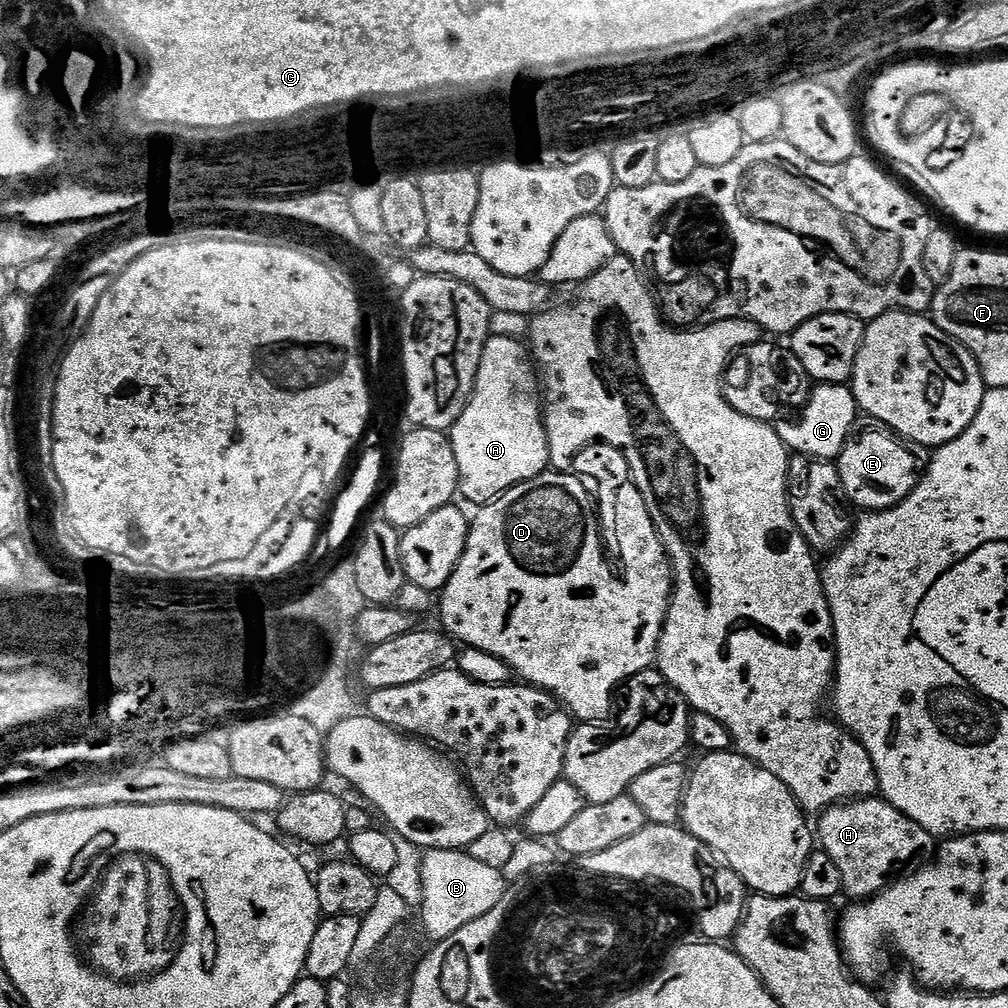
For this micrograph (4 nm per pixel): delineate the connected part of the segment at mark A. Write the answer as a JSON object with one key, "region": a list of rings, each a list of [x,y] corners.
{"region":[[[489,335],[482,350],[482,362],[478,366],[472,397],[468,399],[468,404],[450,429],[454,458],[460,471],[458,492],[470,503],[476,504],[475,506],[491,504],[506,490],[527,480],[538,478],[550,468],[548,462],[550,446],[544,429],[542,411],[542,384],[538,379],[538,368],[529,349],[525,345],[523,348],[520,344],[523,343],[514,336]]]}

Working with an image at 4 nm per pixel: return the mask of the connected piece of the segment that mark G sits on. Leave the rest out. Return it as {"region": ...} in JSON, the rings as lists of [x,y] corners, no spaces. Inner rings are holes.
{"region":[[[817,383],[804,413],[797,420],[784,420],[775,425],[778,438],[788,448],[789,453],[806,456],[813,460],[839,461],[842,450],[846,446],[849,436],[857,427],[858,405],[856,396],[848,384]]]}

